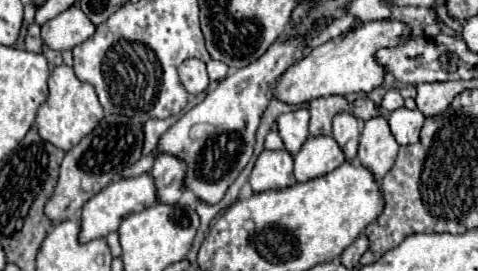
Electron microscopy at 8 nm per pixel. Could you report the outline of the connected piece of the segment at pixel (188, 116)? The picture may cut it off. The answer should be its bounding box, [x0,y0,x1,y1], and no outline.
[122,38,302,204]

